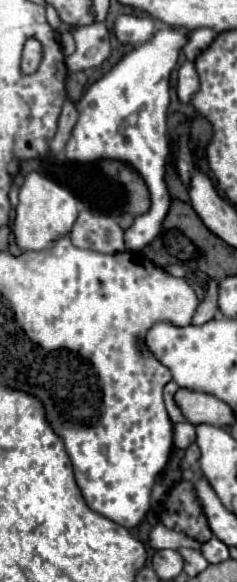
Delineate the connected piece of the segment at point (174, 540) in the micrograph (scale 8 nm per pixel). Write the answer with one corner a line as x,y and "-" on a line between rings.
156,525
150,531
150,545
154,549
180,549
180,547
200,549
200,543
196,539
190,539
184,533
176,533
172,529
166,529
164,525

